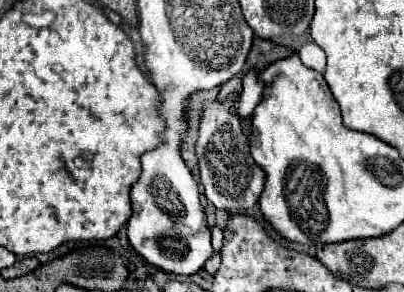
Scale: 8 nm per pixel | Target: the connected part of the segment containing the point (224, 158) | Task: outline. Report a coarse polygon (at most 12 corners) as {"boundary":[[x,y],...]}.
{"boundary":[[204,103],[196,141],[204,195],[228,213],[254,207],[264,173],[238,117]]}

